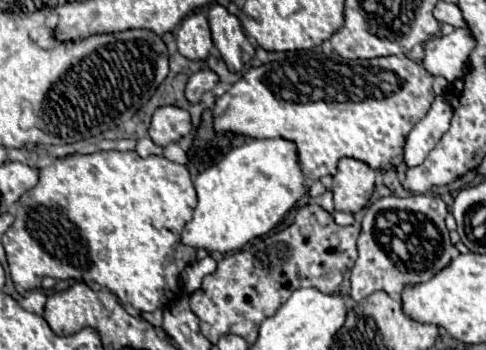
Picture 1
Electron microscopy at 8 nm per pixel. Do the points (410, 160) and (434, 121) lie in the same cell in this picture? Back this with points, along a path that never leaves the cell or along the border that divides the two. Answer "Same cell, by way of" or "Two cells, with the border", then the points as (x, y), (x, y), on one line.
Same cell, by way of (416, 148)

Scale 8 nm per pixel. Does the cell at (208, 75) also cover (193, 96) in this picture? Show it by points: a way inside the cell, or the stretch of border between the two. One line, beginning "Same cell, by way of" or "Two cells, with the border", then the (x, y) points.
Same cell, by way of (194, 96)

